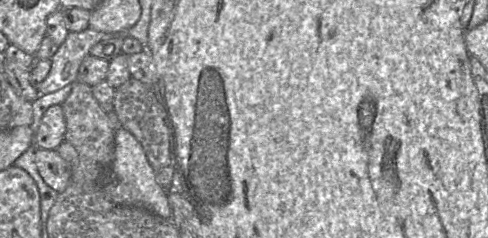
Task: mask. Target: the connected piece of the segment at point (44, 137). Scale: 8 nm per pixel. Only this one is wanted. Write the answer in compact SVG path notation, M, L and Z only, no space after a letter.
M61 105L49 107L43 114L35 135L37 148L56 150L65 141L66 123Z

